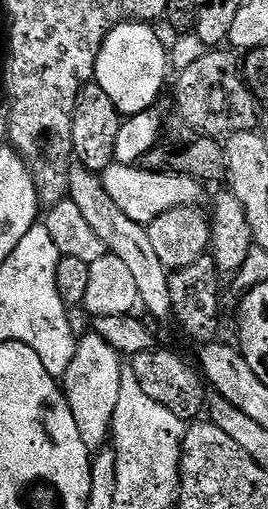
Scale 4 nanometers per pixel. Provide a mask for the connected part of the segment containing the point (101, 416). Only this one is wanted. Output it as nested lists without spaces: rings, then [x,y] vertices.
[[[89,331],[86,337],[78,340],[75,359],[71,359],[71,367],[67,367],[63,378],[63,392],[71,407],[71,415],[75,415],[75,427],[79,427],[83,447],[87,447],[90,454],[95,455],[106,448],[110,440],[122,368],[123,357],[99,334]]]

